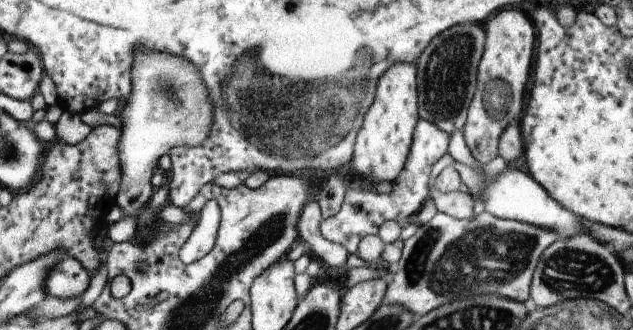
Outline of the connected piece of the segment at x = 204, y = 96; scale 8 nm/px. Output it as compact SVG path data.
M139 51L135 55L133 93L125 105L125 111L119 115L121 131L123 131L123 139L121 139L123 185L119 193L119 207L125 209L125 217L133 217L135 213L143 211L143 205L151 205L151 199L155 197L153 177L157 175L157 171L161 171L159 159L163 159L163 155L169 155L175 147L197 149L211 139L213 127L215 127L215 111L217 111L217 105L211 99L211 89L205 83L205 75L193 61L173 53Z

